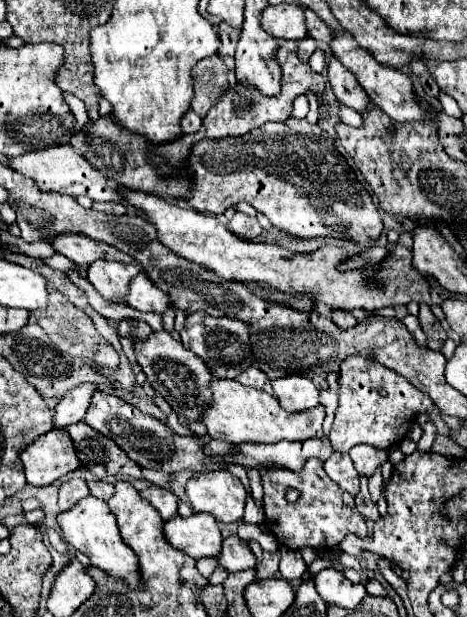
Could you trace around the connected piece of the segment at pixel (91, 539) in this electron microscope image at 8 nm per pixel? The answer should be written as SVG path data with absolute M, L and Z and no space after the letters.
M86 497L86 499L78 501L72 509L58 513L58 525L62 529L64 541L68 545L72 545L76 551L82 551L84 555L88 555L92 565L108 571L112 577L124 579L126 583L140 585L138 559L134 553L130 553L130 547L124 547L122 537L118 535L116 519L104 501L100 501L96 497Z

